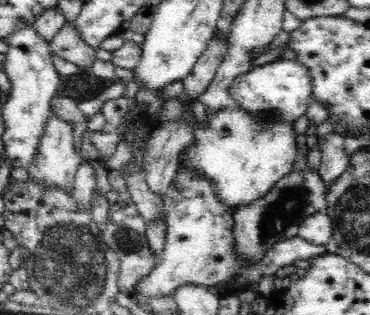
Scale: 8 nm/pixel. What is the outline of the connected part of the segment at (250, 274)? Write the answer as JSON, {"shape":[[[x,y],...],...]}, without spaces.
{"shape":[[[179,167],[162,197],[167,210],[164,218],[166,242],[154,270],[137,282],[137,294],[145,298],[172,295],[177,287],[183,285],[207,289],[214,286],[227,287],[234,280],[256,285],[264,276],[275,275],[278,268],[292,265],[295,260],[310,260],[328,253],[325,246],[312,244],[296,234],[271,246],[258,262],[238,259],[234,255],[234,209],[224,205],[216,197],[212,181],[206,179],[206,175],[198,175],[198,171],[192,167]]]}

